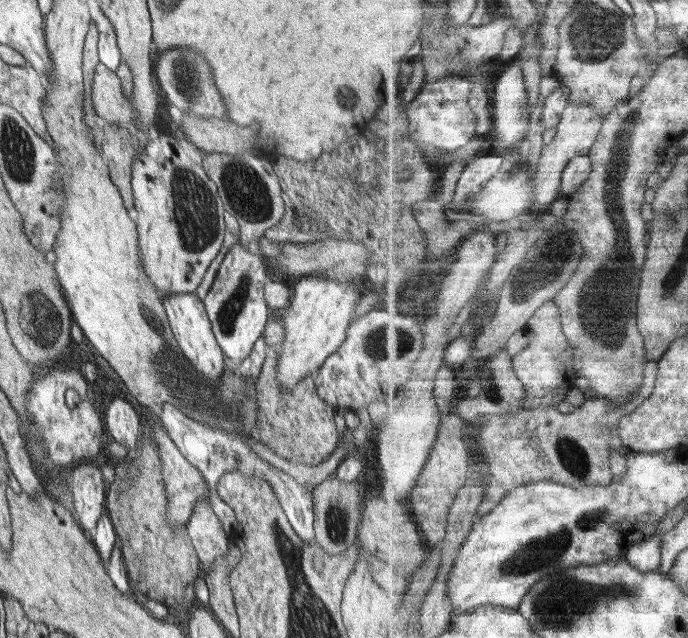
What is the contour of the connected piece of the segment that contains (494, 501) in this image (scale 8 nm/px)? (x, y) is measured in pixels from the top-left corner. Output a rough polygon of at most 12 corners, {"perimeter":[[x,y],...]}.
{"perimeter":[[659,361],[624,406],[590,397],[491,416],[479,516],[536,481],[612,484],[622,419],[655,394]]}

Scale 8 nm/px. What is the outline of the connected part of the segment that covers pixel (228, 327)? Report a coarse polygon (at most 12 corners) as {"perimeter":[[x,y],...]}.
{"perimeter":[[241,234],[203,300],[239,363],[271,318],[268,268]]}

